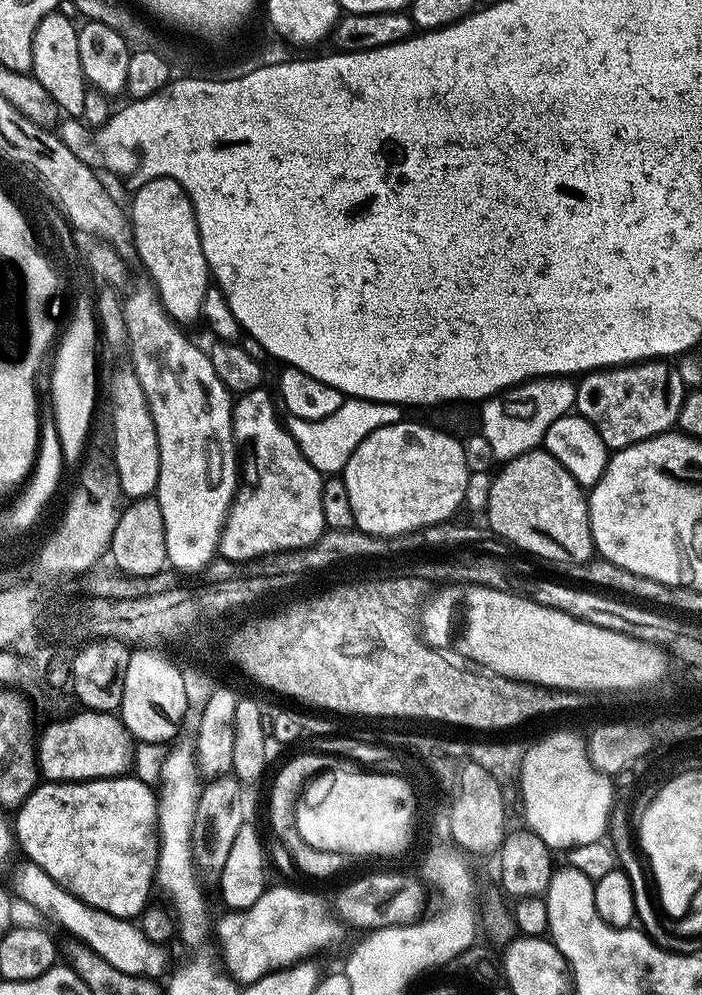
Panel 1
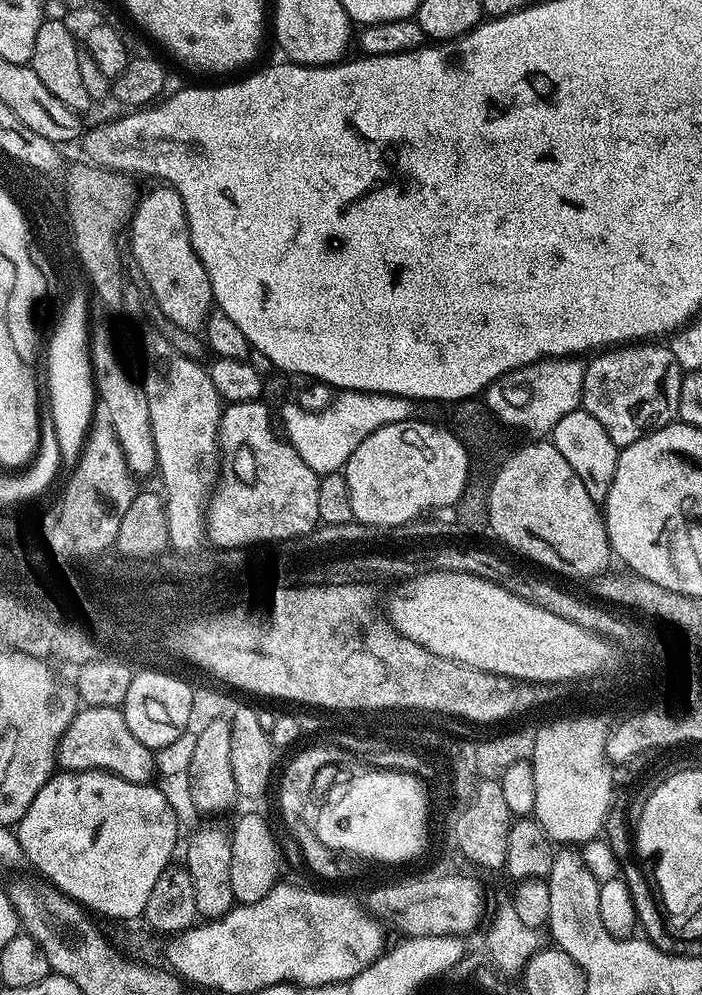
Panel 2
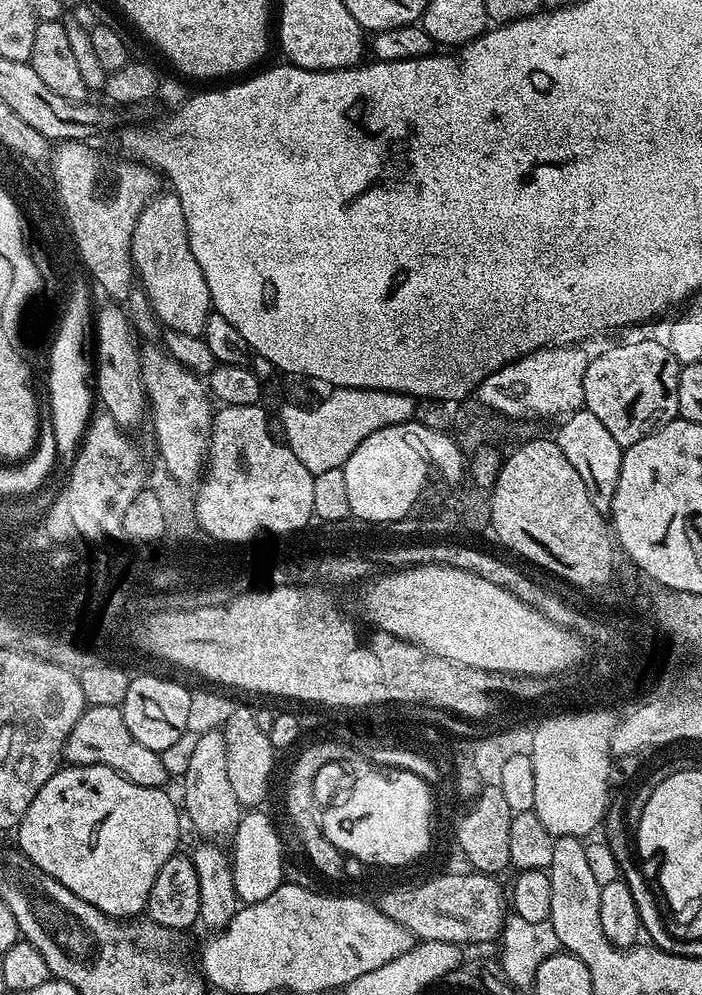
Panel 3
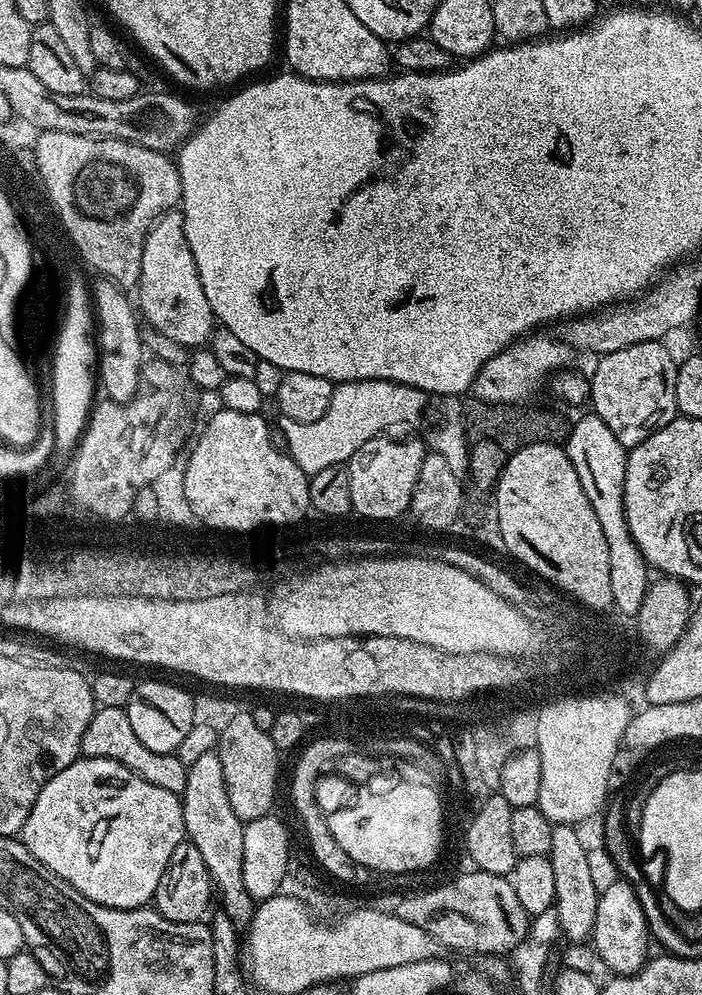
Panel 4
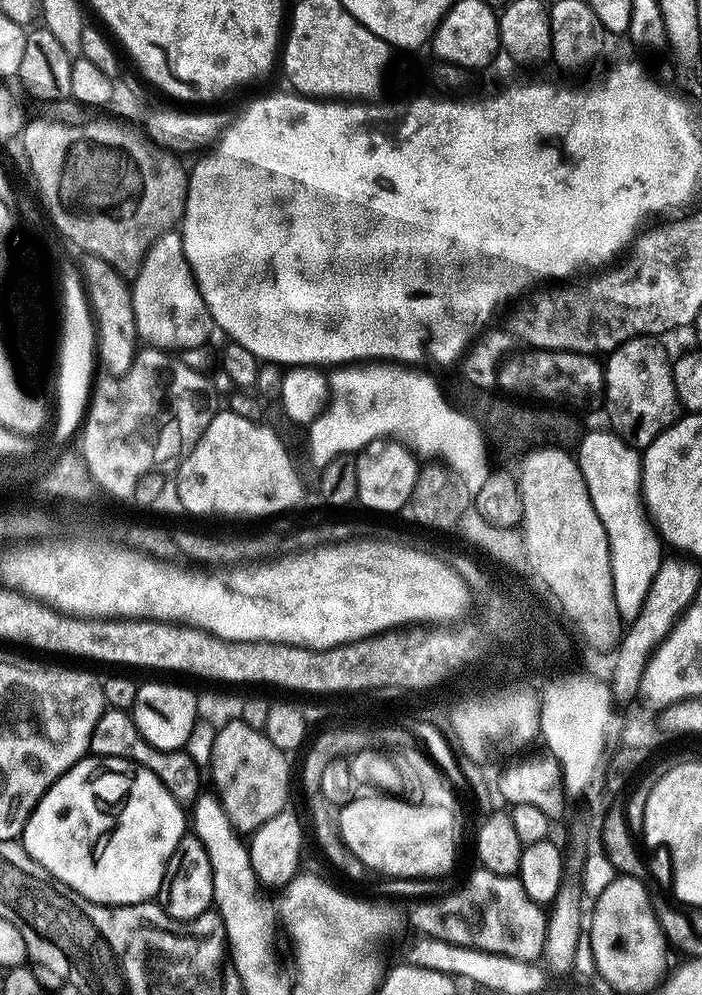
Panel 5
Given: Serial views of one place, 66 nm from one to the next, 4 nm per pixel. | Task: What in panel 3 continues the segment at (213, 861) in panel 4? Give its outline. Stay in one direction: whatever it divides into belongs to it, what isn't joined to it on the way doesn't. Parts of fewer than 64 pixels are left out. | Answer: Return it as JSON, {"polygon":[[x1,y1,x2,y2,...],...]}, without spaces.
{"polygon":[[223,731,200,733,195,751,191,754,190,763,182,777,182,783,184,783,182,808,186,813,187,823,189,820,204,835,201,837,205,841,231,841,238,830,242,805,238,802,238,798,234,798,234,789,230,787,230,773,226,771,226,738]]}

